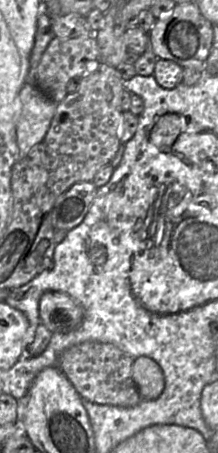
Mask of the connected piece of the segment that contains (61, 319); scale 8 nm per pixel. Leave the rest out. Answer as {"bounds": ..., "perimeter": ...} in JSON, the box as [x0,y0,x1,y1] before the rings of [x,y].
{"bounds":[39,292,83,333],"perimeter":[[[45,292],[39,301],[41,322],[52,332],[68,333],[77,329],[83,319],[82,305],[67,293]]]}

